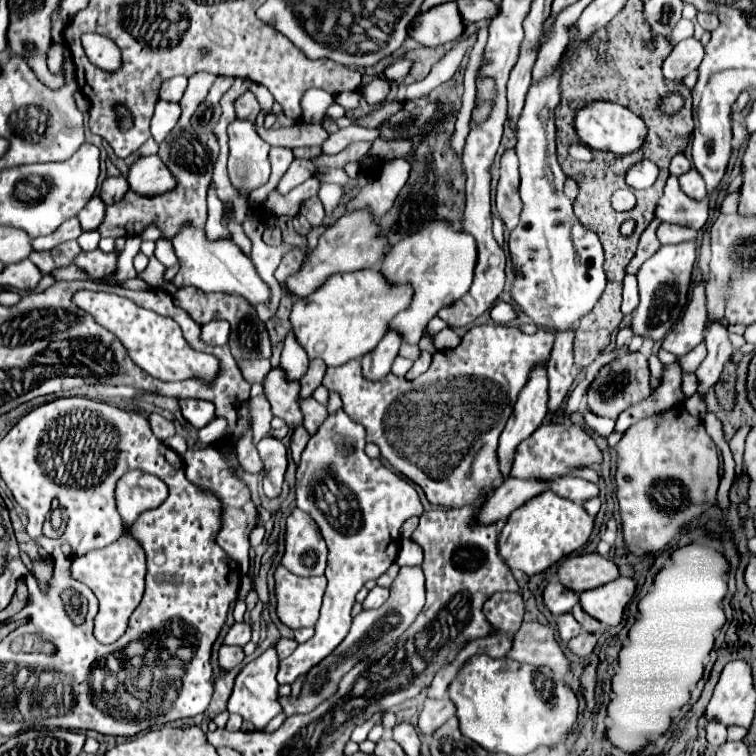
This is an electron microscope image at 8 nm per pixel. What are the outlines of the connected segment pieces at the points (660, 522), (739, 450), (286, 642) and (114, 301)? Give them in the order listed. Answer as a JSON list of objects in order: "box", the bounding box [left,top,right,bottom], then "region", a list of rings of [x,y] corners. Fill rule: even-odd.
[{"box":[617,407,719,555],"region":[[[683,407],[661,411],[631,425],[625,431],[623,439],[617,443],[617,455],[617,499],[623,523],[623,537],[631,553],[645,555],[663,549],[681,527],[713,507],[719,487],[717,445],[705,433],[703,421],[699,417],[691,417]]]},{"box":[729,427,751,475],"region":[[[741,427],[741,429],[737,429],[737,433],[735,433],[733,439],[729,441],[733,459],[735,459],[735,465],[737,465],[737,475],[739,475],[741,469],[743,469],[743,447],[745,447],[745,437],[747,437],[749,429],[751,429],[751,427]]]},{"box":[275,639,299,659],"region":[[[279,639],[279,643],[275,645],[275,649],[277,649],[277,655],[279,655],[279,659],[285,659],[285,657],[289,657],[293,651],[295,651],[295,647],[297,647],[299,643],[295,641],[295,639]]]},{"box":[73,291,219,383],"region":[[[77,291],[73,295],[73,303],[95,315],[95,321],[109,329],[129,351],[129,357],[143,367],[151,377],[159,377],[161,381],[175,382],[183,379],[201,379],[211,383],[219,375],[219,359],[215,355],[193,351],[181,335],[181,327],[159,313],[147,311],[133,301],[113,295],[113,293],[93,293],[93,291]]]}]

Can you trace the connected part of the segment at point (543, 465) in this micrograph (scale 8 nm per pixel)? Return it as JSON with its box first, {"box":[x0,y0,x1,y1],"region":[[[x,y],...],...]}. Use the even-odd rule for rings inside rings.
{"box":[511,421,603,483],"region":[[[573,421],[567,425],[549,423],[549,425],[537,427],[537,431],[517,447],[511,475],[517,479],[539,479],[539,481],[551,483],[557,477],[575,475],[575,469],[601,465],[601,463],[603,463],[603,451],[597,447],[593,435],[583,431],[581,425]]]}

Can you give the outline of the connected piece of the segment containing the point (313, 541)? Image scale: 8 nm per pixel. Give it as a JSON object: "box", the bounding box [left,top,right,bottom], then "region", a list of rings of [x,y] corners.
{"box":[283,509,327,577],"region":[[[299,509],[287,517],[283,565],[301,577],[323,575],[327,563],[327,547],[313,519]]]}

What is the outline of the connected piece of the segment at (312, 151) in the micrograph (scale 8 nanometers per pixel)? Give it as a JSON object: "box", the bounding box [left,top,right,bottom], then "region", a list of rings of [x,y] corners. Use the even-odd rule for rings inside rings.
{"box":[293,146,323,160],"region":[[[319,146],[317,147],[299,147],[293,149],[295,158],[312,160],[316,157],[323,155],[323,152]]]}

